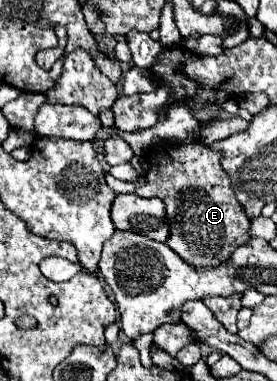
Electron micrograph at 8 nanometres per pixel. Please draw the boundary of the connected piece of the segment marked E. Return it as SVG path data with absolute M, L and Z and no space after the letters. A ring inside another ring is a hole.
M159 142L147 150L145 160L151 164L147 184L135 194L143 198L161 198L167 206L167 220L171 236L165 242L185 262L193 266L217 266L225 262L237 246L249 242L249 218L231 190L229 176L221 168L219 152L205 148L205 144L171 146Z

